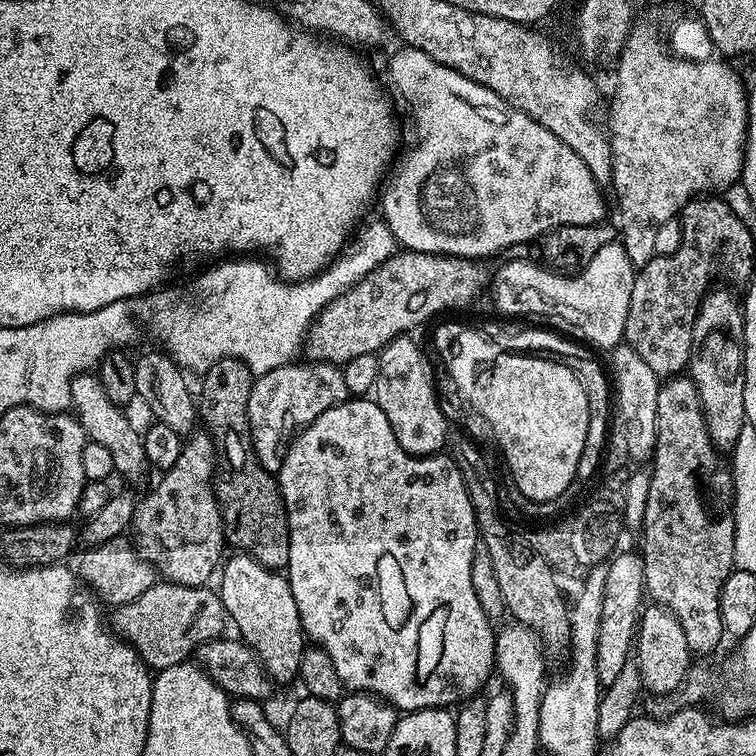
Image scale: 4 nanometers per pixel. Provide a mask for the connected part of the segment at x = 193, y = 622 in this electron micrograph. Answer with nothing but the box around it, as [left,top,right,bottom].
[110,582,226,672]

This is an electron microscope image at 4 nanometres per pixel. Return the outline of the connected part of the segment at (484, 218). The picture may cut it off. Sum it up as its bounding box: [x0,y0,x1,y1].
[378,46,605,262]

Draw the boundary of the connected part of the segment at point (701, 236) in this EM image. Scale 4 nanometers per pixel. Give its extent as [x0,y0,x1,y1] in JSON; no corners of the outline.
[624,198,754,378]

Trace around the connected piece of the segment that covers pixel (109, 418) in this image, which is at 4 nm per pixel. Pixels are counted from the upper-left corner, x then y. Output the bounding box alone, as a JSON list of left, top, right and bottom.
[70,375,150,480]

